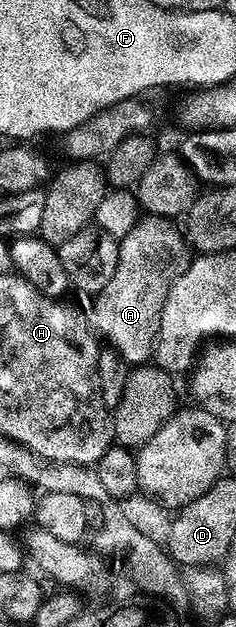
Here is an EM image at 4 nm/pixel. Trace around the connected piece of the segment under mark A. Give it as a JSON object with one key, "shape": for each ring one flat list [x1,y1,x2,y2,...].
{"shape":[[146,215,138,220,136,227,120,238,116,275,93,298,93,328,110,340,109,344,131,367,145,365,153,358,164,299,168,299,172,283,184,275,192,260,192,249,183,230,174,225,177,224,169,217]]}

